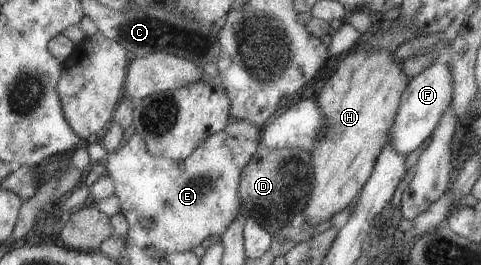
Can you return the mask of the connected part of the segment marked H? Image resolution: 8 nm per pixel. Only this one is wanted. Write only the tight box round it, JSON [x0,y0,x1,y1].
[296,47,409,226]

